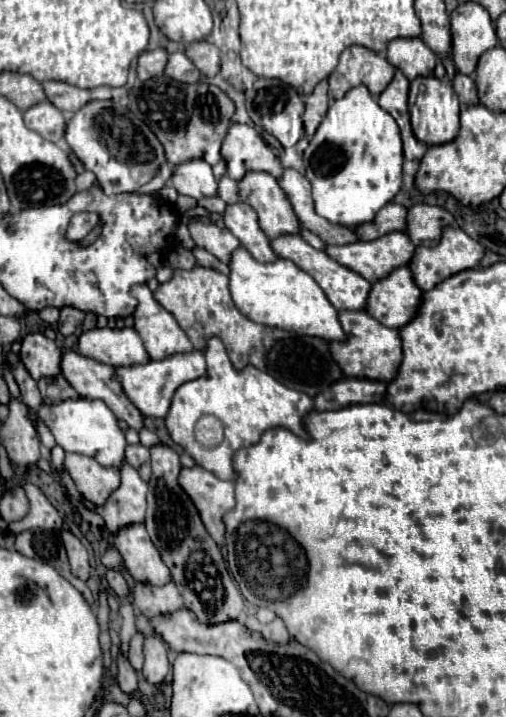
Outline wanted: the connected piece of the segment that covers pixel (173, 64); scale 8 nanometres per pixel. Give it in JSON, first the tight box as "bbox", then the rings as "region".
{"bbox":[165,53,199,83],"region":[[[185,53],[169,55],[165,75],[175,81],[181,81],[181,83],[197,83],[199,81],[199,69],[195,69],[195,65],[191,63],[191,59]]]}

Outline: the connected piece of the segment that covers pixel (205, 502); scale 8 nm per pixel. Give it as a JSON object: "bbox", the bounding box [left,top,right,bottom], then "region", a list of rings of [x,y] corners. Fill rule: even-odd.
{"bbox":[179,465,235,547],"region":[[[195,465],[181,471],[179,485],[195,503],[209,535],[221,547],[225,543],[223,515],[235,507],[235,483],[223,481],[203,467]]]}

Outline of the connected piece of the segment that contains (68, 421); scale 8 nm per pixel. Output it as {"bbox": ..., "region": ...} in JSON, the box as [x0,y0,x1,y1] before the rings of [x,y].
{"bbox":[37,401,125,469],"region":[[[61,401],[57,405],[43,405],[37,411],[37,417],[47,423],[51,433],[57,439],[57,445],[61,445],[65,451],[81,453],[87,457],[93,457],[103,467],[119,469],[125,461],[125,431],[119,427],[119,419],[113,415],[113,411],[103,401]]]}

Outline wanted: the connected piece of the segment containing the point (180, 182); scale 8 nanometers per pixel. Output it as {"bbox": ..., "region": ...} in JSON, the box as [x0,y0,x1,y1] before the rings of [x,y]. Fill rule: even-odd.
{"bbox":[171,159,217,199],"region":[[[203,159],[185,161],[183,165],[177,165],[171,177],[171,185],[181,195],[187,195],[193,199],[217,195],[217,179],[213,177],[211,165],[207,165]]]}

